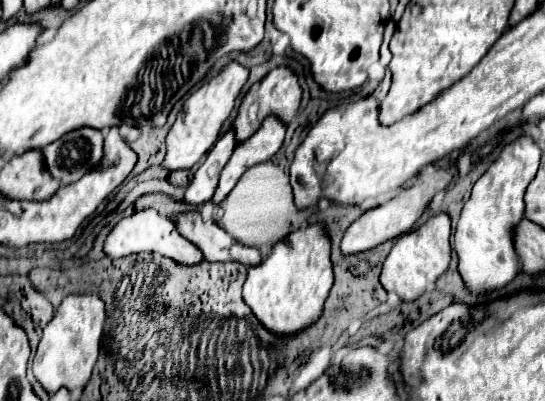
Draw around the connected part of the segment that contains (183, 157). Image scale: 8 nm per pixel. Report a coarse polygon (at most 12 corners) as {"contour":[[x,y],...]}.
{"contour":[[232,61],[192,89],[162,167],[192,169],[216,143],[248,69]]}

